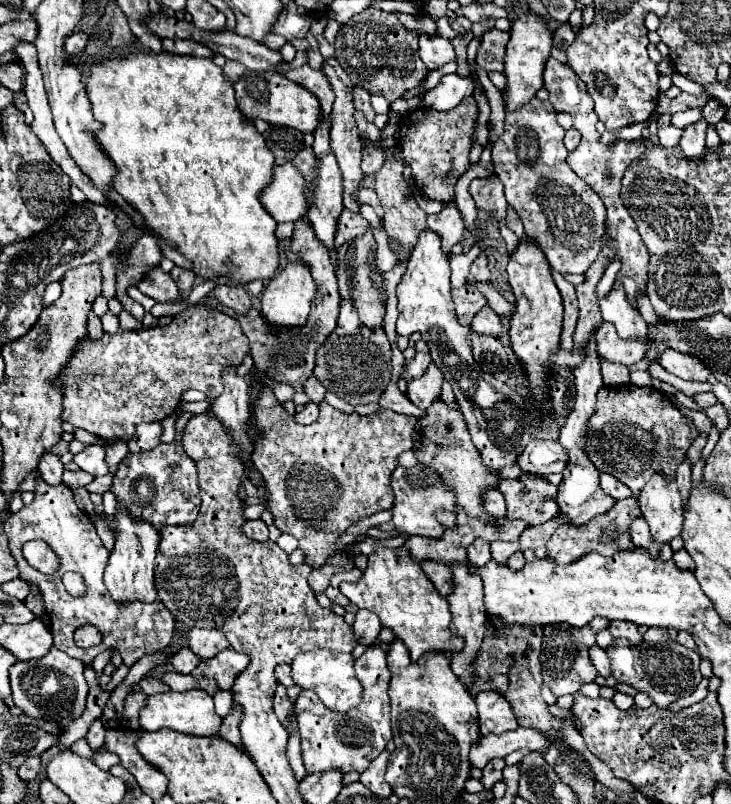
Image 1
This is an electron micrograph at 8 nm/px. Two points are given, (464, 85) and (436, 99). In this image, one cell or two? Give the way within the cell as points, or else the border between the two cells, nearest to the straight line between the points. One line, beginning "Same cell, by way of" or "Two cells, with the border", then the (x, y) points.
Same cell, by way of (453, 97)

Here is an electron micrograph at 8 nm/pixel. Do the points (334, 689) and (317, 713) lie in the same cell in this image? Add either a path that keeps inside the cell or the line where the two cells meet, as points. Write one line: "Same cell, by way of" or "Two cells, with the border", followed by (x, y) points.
Two cells, with the border (301, 689), (314, 691), (329, 710), (337, 711), (338, 713), (348, 713), (348, 711), (356, 710), (360, 706), (364, 688), (354, 669), (355, 659)

